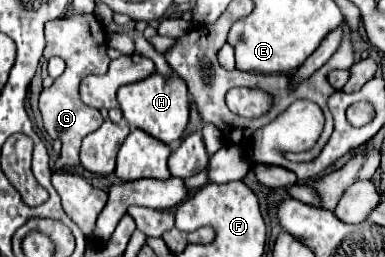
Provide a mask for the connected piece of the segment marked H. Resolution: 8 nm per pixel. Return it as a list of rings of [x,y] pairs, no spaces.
[[[151,74],[151,78],[145,78],[143,82],[121,86],[117,100],[129,128],[139,128],[163,144],[179,140],[189,122],[189,94],[185,82],[177,74],[173,74],[169,80],[165,80],[161,74]]]

